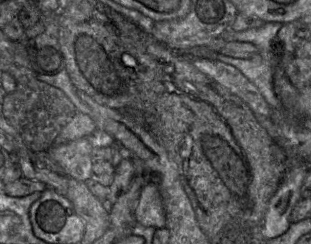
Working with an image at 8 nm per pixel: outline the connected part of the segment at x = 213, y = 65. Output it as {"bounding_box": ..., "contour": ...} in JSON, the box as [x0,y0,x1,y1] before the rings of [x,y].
{"bounding_box":[193,59,272,116],"contour":[[[214,59],[193,60],[193,67],[239,97],[256,116],[272,116],[272,108],[236,68]]]}

